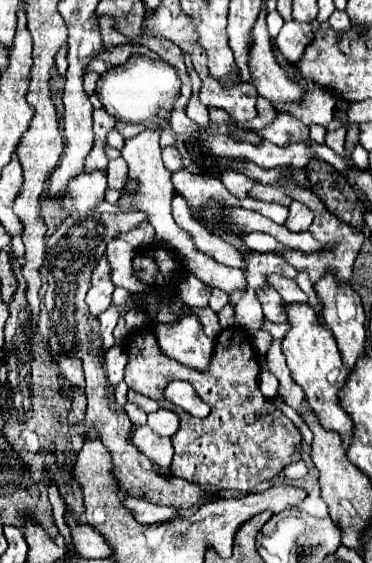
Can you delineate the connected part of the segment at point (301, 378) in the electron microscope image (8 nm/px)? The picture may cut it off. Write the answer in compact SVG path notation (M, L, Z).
M281 303L281 305L287 313L287 323L291 325L291 329L287 331L283 339L283 353L287 357L287 365L291 369L293 379L303 387L307 405L315 411L315 415L319 417L319 423L325 429L337 431L343 437L351 439L353 423L351 423L351 417L341 409L341 403L337 397L339 389L345 385L349 369L341 361L341 353L337 349L337 341L333 333L315 317L317 313L313 311L309 303Z

